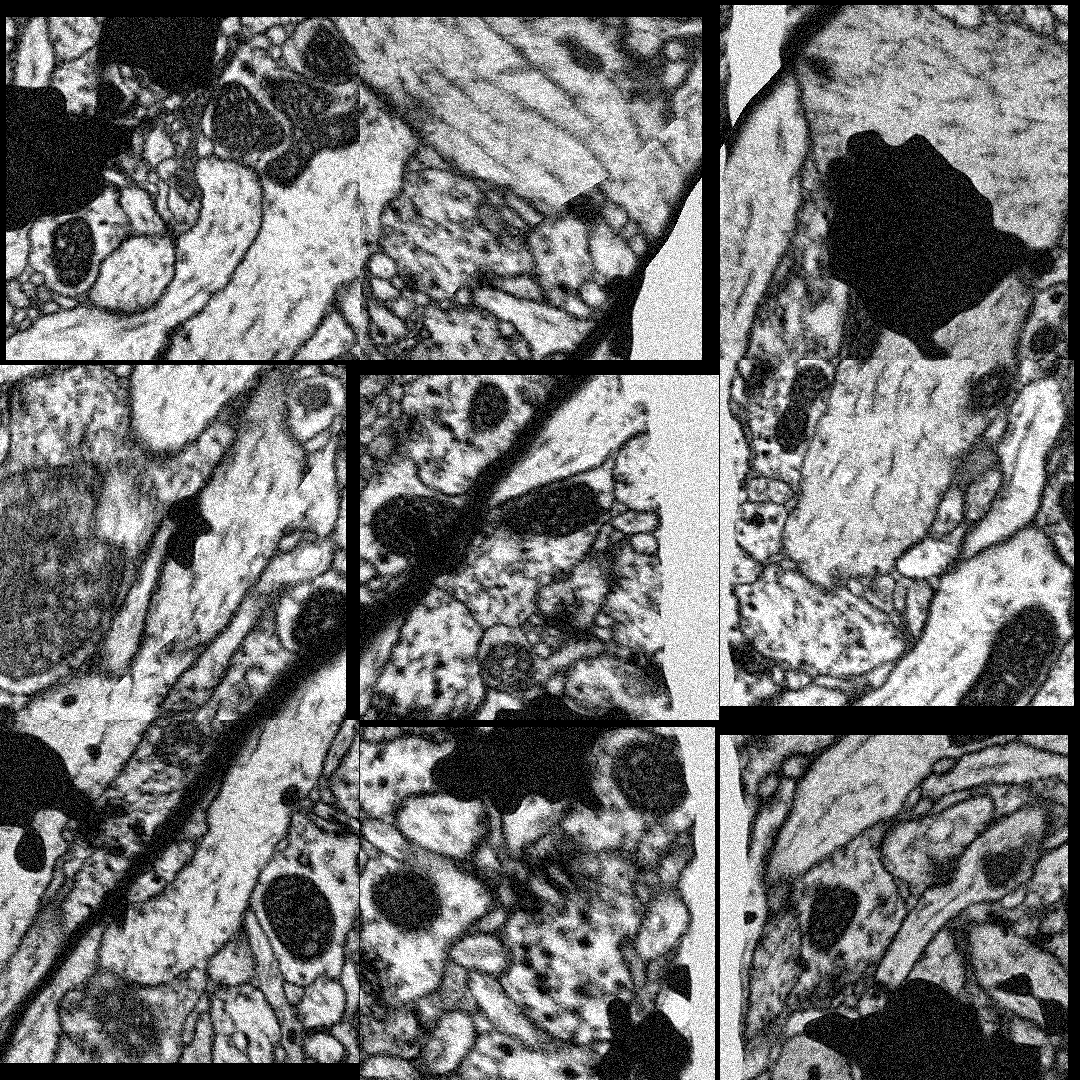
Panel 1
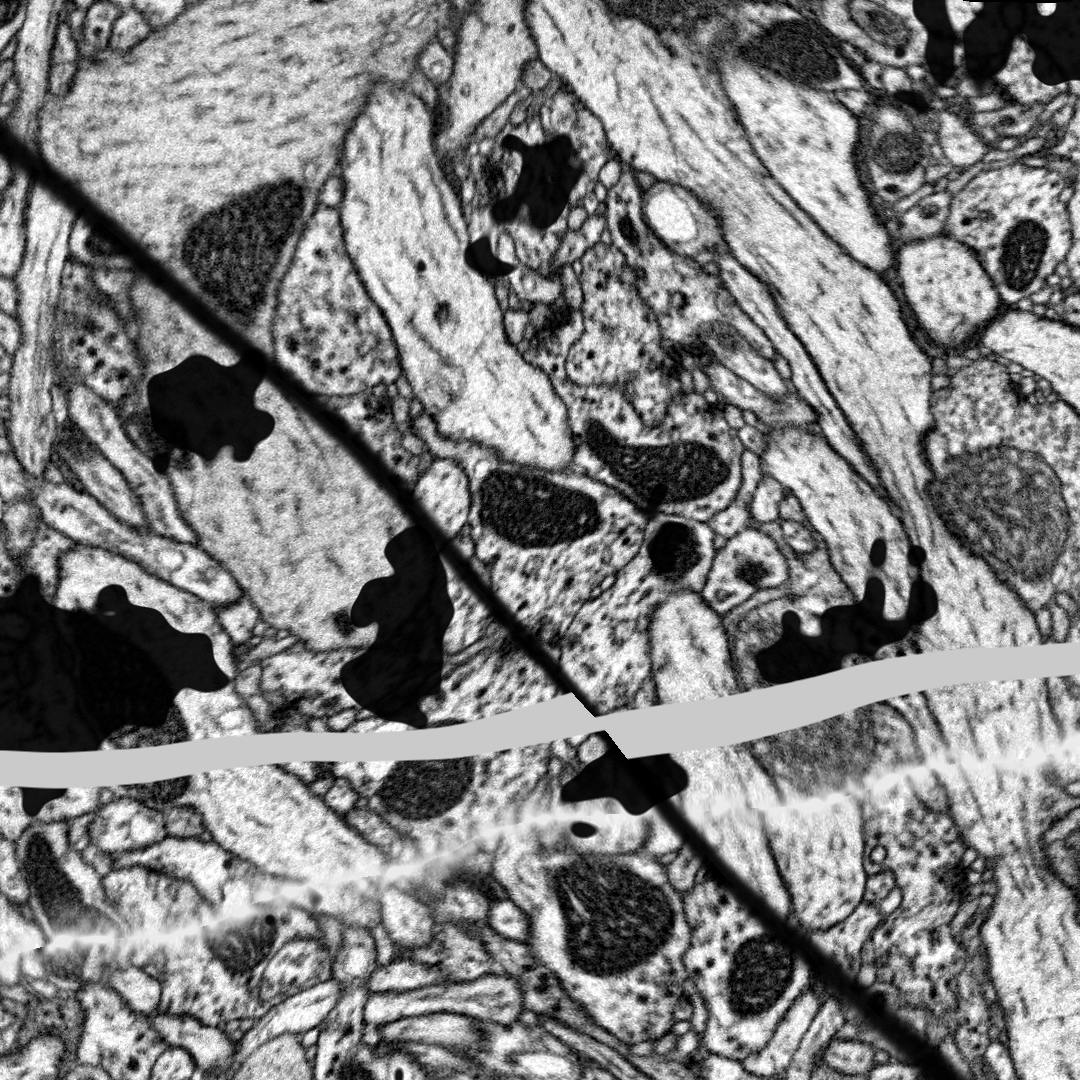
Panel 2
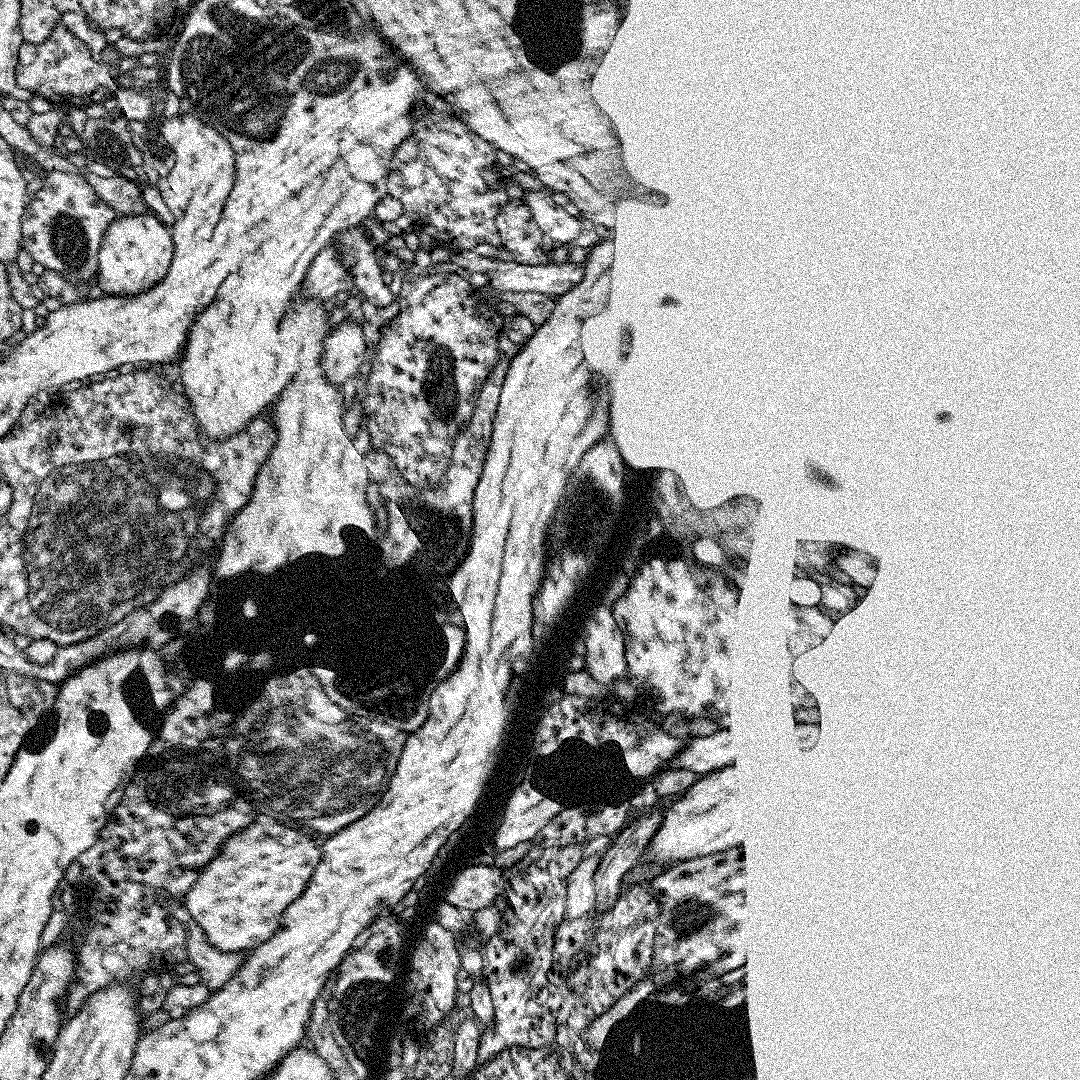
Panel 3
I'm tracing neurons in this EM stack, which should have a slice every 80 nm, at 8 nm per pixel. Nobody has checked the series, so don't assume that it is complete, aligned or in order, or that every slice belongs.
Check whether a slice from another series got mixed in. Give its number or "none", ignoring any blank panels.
none

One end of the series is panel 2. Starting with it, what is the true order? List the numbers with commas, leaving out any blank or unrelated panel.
2, 1, 3

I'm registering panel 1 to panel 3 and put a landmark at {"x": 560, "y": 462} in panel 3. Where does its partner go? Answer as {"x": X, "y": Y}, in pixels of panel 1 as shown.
{"x": 551, "y": 478}

